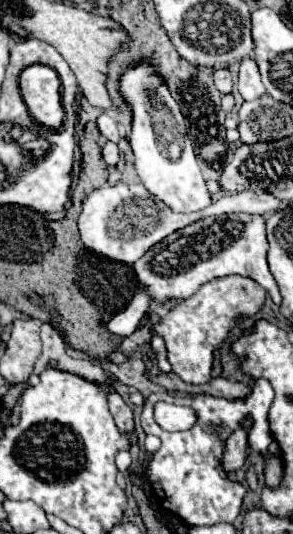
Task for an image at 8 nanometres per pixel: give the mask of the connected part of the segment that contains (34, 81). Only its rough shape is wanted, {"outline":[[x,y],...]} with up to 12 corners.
{"outline":[[52,67],[20,73],[30,117],[60,131],[64,107]]}

